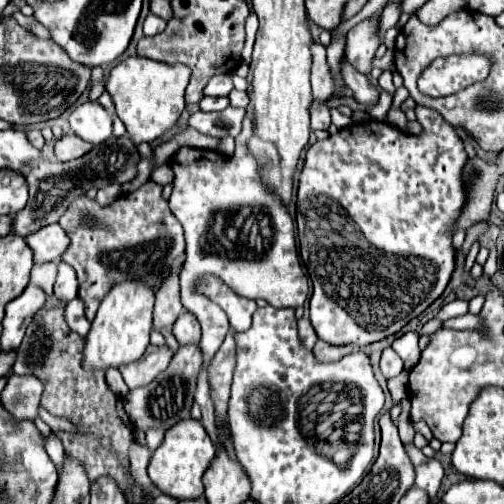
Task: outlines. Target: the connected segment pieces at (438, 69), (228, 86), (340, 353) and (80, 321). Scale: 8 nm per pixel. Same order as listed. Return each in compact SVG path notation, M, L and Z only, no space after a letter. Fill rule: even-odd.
M485 53L437 57L420 75L418 88L432 98L455 94L467 85L485 81L491 73L491 59L493 57Z
M215 75L209 79L209 83L203 89L203 95L213 95L213 97L221 97L221 95L229 95L229 91L233 89L231 77L229 75Z
M317 341L315 347L313 347L313 355L315 355L315 359L321 361L321 363L333 363L333 361L337 361L337 359L343 359L343 357L349 355L351 351L353 351L351 345L347 345L347 347L333 347L333 345L323 343L323 341Z
M75 297L73 301L69 301L69 305L67 305L67 309L65 309L65 319L67 319L69 327L71 327L73 331L77 331L81 337L87 335L91 323L89 323L87 317L85 317L85 307L83 307L83 301L81 301L79 297Z

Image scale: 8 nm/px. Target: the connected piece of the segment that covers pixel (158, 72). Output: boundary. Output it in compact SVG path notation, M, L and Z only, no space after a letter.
M127 57L115 65L107 79L107 93L111 95L119 119L125 123L133 143L151 143L171 131L185 109L185 87L191 71L185 65L167 65L147 57Z

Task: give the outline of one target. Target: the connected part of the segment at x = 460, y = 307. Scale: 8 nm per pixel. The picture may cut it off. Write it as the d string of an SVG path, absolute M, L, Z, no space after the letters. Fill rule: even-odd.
M457 299L457 301L451 301L443 305L443 307L439 309L436 318L446 321L447 319L459 317L459 315L465 315L465 313L467 313L467 301Z

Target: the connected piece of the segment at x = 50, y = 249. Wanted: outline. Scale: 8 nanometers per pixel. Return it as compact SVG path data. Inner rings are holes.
M57 223L27 235L25 241L33 249L35 261L57 261L69 247L69 237Z

